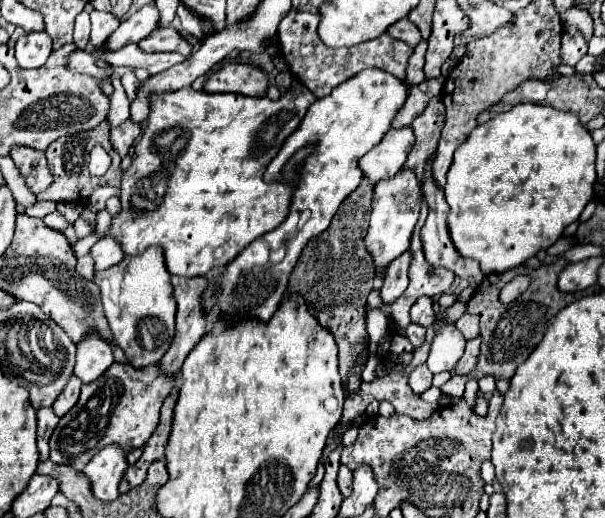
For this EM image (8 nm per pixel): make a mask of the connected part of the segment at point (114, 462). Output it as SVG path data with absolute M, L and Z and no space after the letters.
M107 447L105 451L99 451L81 471L89 479L89 487L93 495L103 501L115 501L117 499L117 485L121 481L121 475L127 469L127 459L121 455L119 447Z

